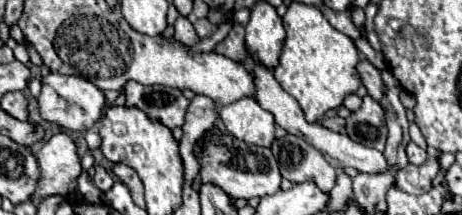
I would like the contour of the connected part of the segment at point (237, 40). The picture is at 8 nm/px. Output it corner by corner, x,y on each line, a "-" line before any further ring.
235,25
229,31
229,35
225,37
225,41
221,41
215,47
215,51
221,53
221,55
225,55
225,57
229,57
229,59
233,59
233,61
243,63
245,61
245,41
243,41
243,37
245,37
243,25

